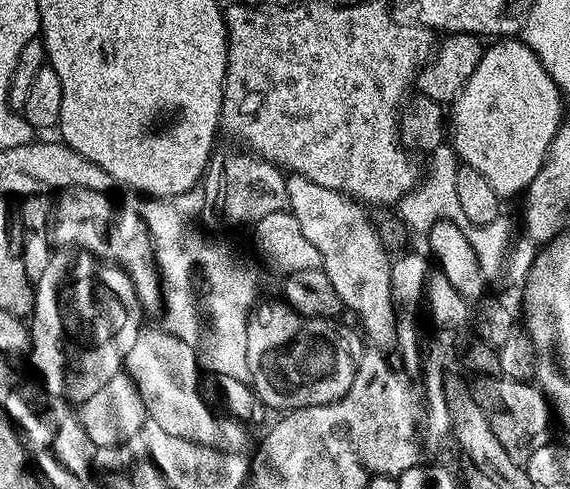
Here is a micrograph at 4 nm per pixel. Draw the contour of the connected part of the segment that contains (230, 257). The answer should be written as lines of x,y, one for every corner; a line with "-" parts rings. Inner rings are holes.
201,187
147,204
144,219
154,240
154,260
162,277
166,331
192,346
199,369
249,381
248,322
260,300
257,270
232,245
221,244
198,229

